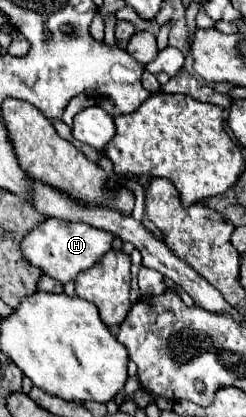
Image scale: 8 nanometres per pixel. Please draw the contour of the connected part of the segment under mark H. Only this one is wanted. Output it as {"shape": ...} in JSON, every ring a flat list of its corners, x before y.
{"shape":[[47,218,37,230,31,230,25,236,25,242,21,242,21,250,33,266,43,268,43,272,61,284,75,280,79,272,91,268,95,262,101,260,103,254,111,250,113,244,113,234,93,228,89,224,75,224,75,222,65,222,59,218]]}

